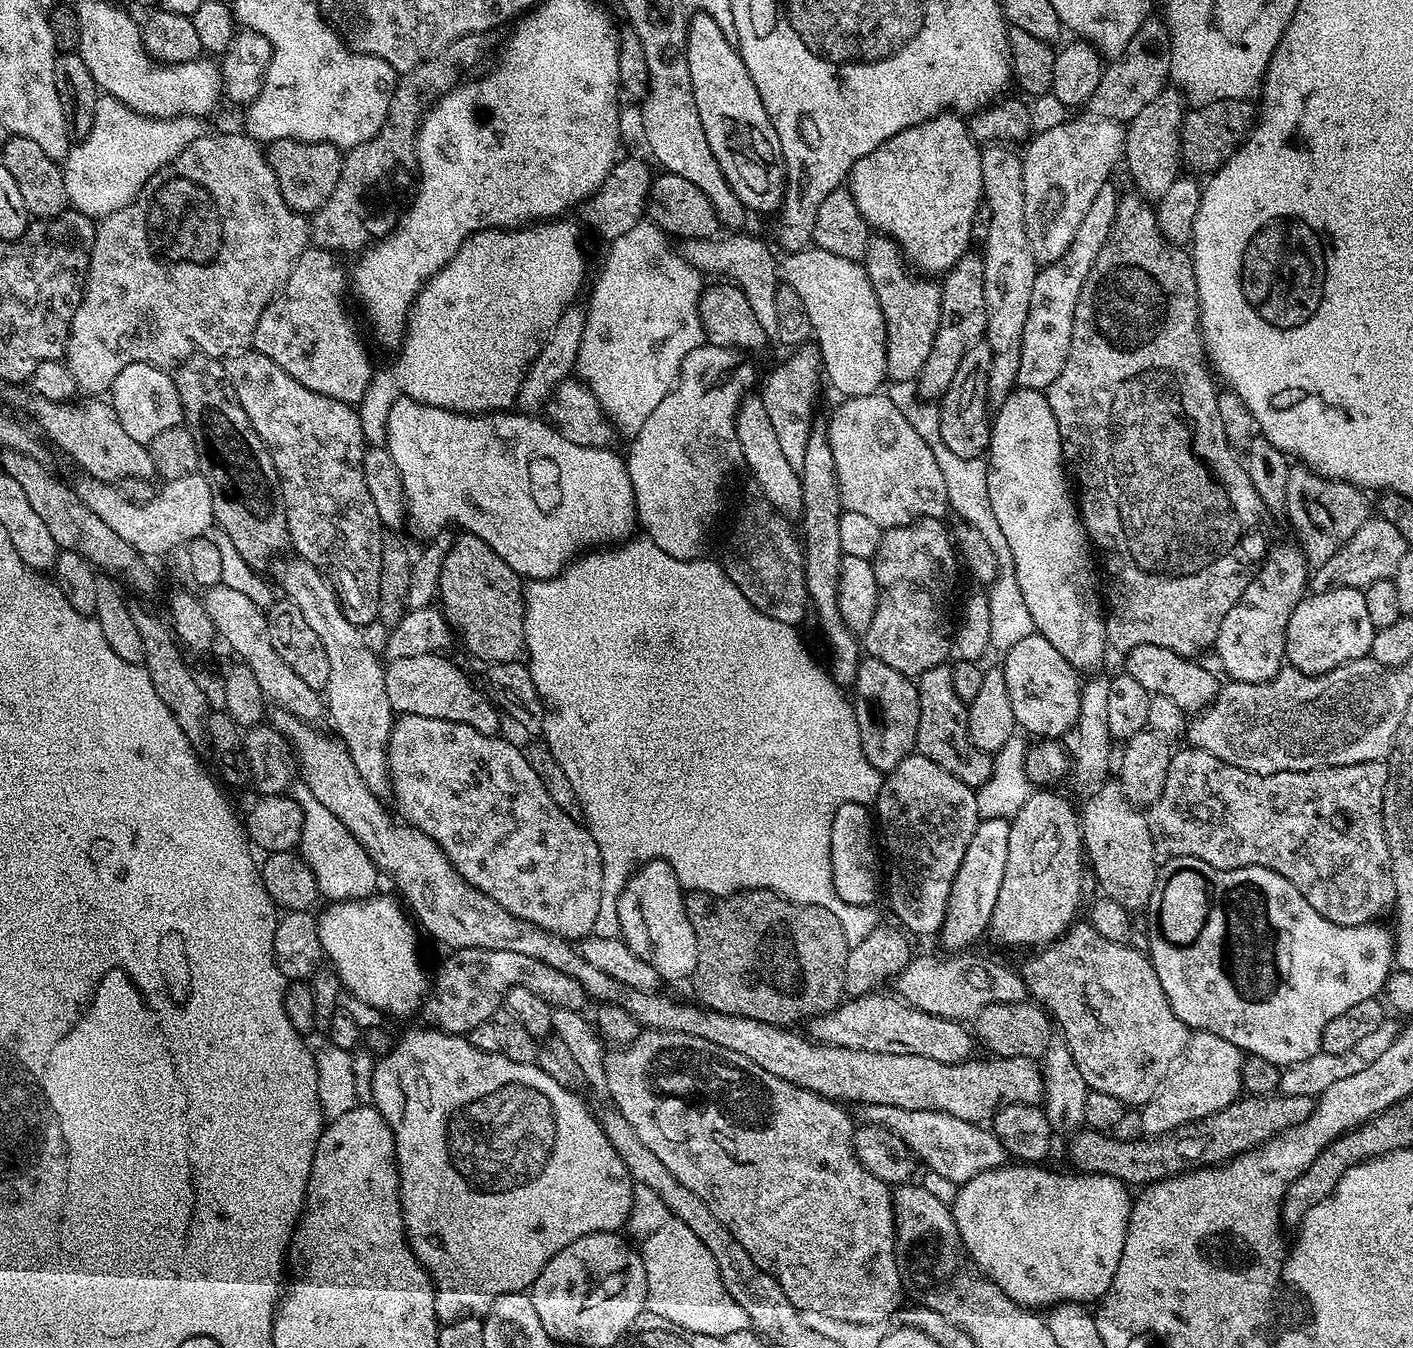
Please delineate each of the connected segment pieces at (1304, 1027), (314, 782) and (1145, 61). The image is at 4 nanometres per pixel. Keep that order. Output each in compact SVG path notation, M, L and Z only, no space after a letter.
M1177 856L1168 858L1159 865L1156 873L1156 885L1153 886L1153 894L1147 904L1147 911L1156 912L1156 917L1152 920L1152 925L1148 928L1148 948L1146 947L1147 955L1150 957L1150 963L1153 971L1156 972L1156 981L1160 983L1160 990L1164 993L1165 1000L1168 1001L1169 1008L1172 1009L1173 1016L1189 1030L1196 1032L1209 1032L1218 1038L1222 1038L1226 1042L1230 1042L1235 1048L1247 1054L1249 1057L1255 1058L1265 1064L1274 1064L1277 1066L1291 1066L1302 1062L1304 1059L1310 1058L1312 1055L1320 1051L1320 1039L1322 1038L1322 1030L1326 1026L1326 1022L1330 1022L1330 1018L1338 1018L1338 1014L1342 1014L1342 1010L1350 1010L1350 1006L1358 1006L1358 1002L1363 1000L1373 999L1377 995L1376 991L1383 989L1387 985L1390 975L1390 969L1394 964L1394 940L1391 935L1388 936L1384 932L1379 932L1376 926L1361 926L1359 928L1344 928L1340 924L1334 924L1329 920L1318 915L1313 908L1305 902L1298 894L1296 887L1290 882L1286 882L1277 872L1271 872L1269 868L1230 868L1221 870L1219 868L1209 868L1206 864L1201 864L1199 860L1186 858L1185 856Z
M276 710L270 724L290 741L299 775L300 772L304 775L304 784L312 791L311 799L341 820L377 869L396 883L397 890L404 895L403 903L412 907L421 926L438 943L445 944L445 949L510 950L510 954L526 954L526 958L540 959L549 955L548 944L554 940L552 933L510 914L489 896L469 887L452 869L444 852L424 832L417 832L411 826L399 828L396 824L384 824L381 801L363 784L341 739L331 736L331 740L283 710Z
M1149 18L1144 21L1144 27L1138 30L1138 34L1134 34L1123 57L1113 59L1105 67L1094 94L1088 99L1087 111L1092 111L1089 113L1101 120L1130 122L1142 114L1142 110L1146 110L1146 106L1150 106L1150 102L1154 102L1160 92L1165 91L1170 80L1169 70L1168 29L1159 19Z

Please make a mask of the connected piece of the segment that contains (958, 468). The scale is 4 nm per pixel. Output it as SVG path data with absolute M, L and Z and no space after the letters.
M911 380L895 382L892 389L886 392L892 405L901 409L904 417L914 426L917 436L930 446L930 454L938 461L938 470L942 470L942 478L946 478L946 490L948 491L948 506L953 513L957 512L963 523L973 524L978 530L982 530L982 538L990 542L990 551L994 553L998 561L997 578L987 589L986 603L990 610L990 638L988 643L991 651L1006 654L1022 638L1033 635L1032 619L1030 610L1026 610L1026 600L1022 598L1022 590L1016 581L1016 571L1012 565L1010 546L1006 542L1006 534L998 526L998 518L994 518L994 510L990 506L990 490L988 489L988 466L983 459L967 460L958 458L958 454L950 454L950 446L942 442L940 433L940 409L932 402L918 402L916 385Z

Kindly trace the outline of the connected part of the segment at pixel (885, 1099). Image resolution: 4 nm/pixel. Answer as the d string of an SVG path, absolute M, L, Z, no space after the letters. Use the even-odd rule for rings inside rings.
M580 954L574 958L574 962L564 964L560 966L562 974L566 974L570 978L574 978L582 986L585 997L591 998L592 996L596 999L596 1002L603 1002L605 1004L620 1004L624 1007L637 1021L641 1029L644 1030L655 1030L657 1032L681 1032L687 1036L697 1036L702 1038L706 1042L710 1042L717 1049L723 1050L725 1053L731 1054L733 1057L736 1056L749 1056L754 1063L757 1064L755 1067L759 1069L761 1073L769 1072L774 1074L778 1078L782 1078L787 1082L787 1084L793 1084L796 1088L805 1088L807 1092L814 1092L818 1096L824 1097L826 1100L833 1102L845 1102L844 1100L849 1100L852 1104L881 1104L884 1108L900 1108L901 1113L905 1112L945 1112L950 1114L954 1118L962 1118L966 1122L971 1124L980 1124L985 1122L984 1120L991 1121L995 1117L996 1113L1004 1107L1005 1104L1030 1104L1035 1105L1037 1101L1045 1095L1045 1077L1042 1075L1042 1068L1040 1068L1035 1059L1031 1056L1019 1056L1018 1058L987 1058L988 1060L971 1060L971 1058L965 1059L963 1062L958 1064L943 1064L937 1060L931 1060L930 1058L922 1058L921 1056L907 1056L906 1054L882 1054L881 1052L866 1052L864 1050L854 1050L853 1048L835 1048L833 1044L821 1044L812 1043L809 1039L803 1040L800 1036L795 1036L795 1031L789 1030L784 1026L777 1026L775 1024L767 1024L761 1020L755 1020L754 1018L746 1018L745 1016L735 1016L734 1014L722 1014L721 1012L715 1012L713 1008L706 1008L703 1006L697 1006L695 1003L692 1004L675 1004L672 1000L667 1000L663 994L657 993L642 993L636 989L630 989L626 985L616 981L610 974L603 973L602 970L596 970L594 966L590 966Z

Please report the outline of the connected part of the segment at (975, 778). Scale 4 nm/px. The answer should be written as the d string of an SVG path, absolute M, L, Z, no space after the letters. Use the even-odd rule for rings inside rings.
M947 663L919 676L918 702L920 717L915 751L973 790L981 788L991 776L993 757L987 752L980 752L968 737L968 709L954 694L952 670Z

